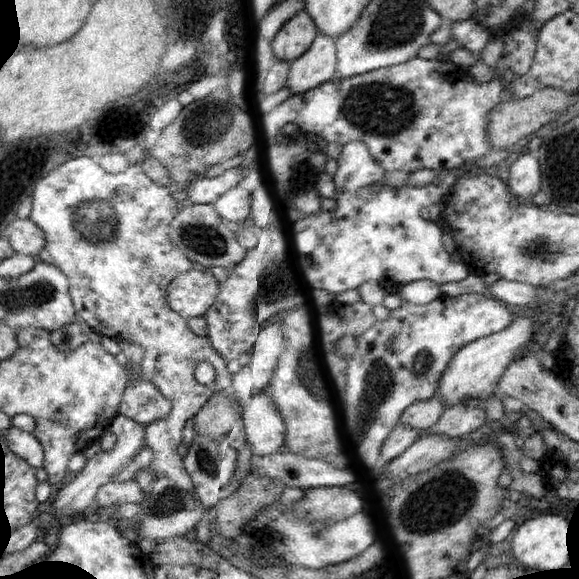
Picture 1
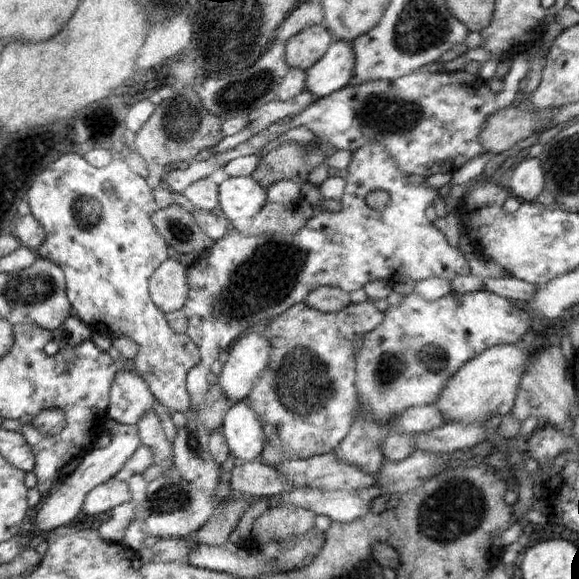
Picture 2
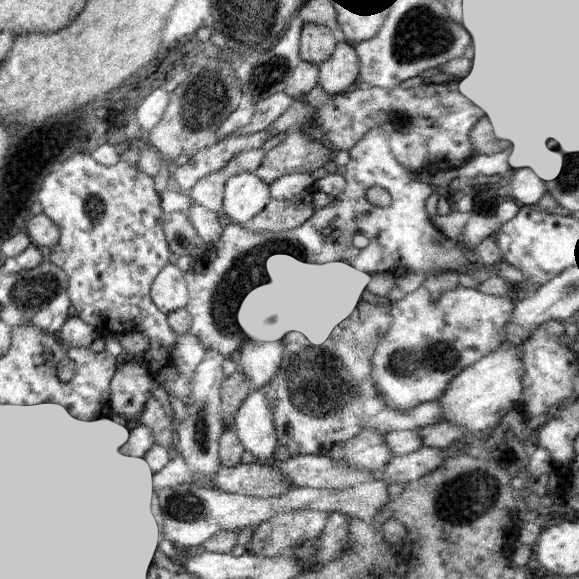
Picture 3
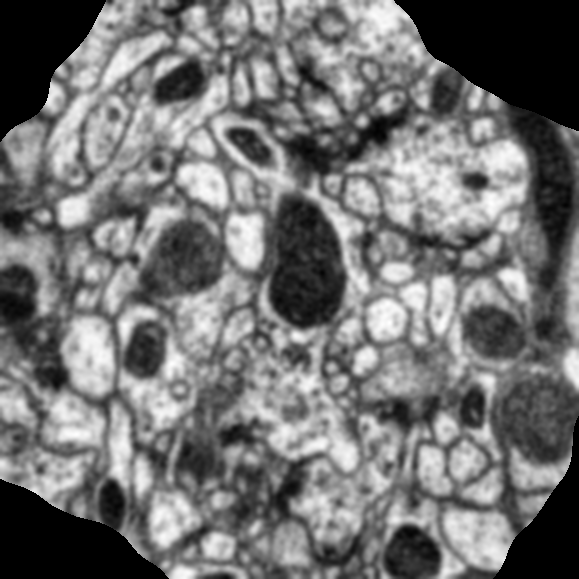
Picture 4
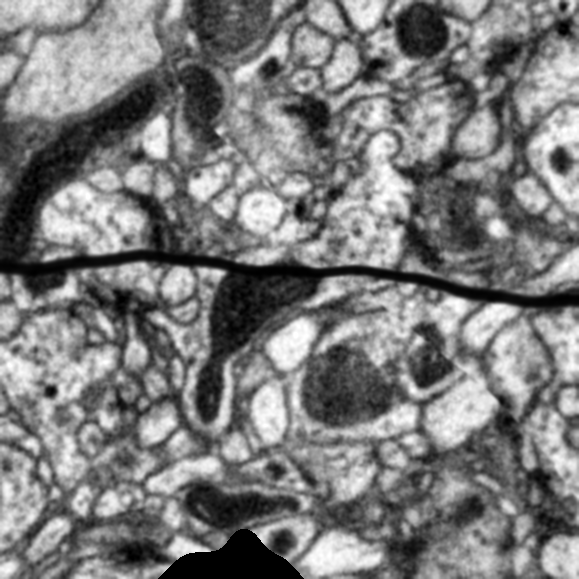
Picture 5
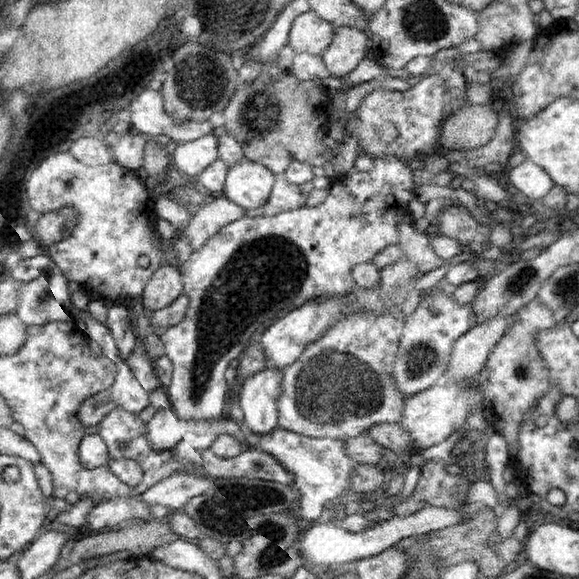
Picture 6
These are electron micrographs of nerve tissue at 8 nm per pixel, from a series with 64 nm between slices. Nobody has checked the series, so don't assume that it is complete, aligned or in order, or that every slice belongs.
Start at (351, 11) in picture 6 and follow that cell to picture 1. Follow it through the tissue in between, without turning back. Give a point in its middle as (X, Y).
(284, 12)

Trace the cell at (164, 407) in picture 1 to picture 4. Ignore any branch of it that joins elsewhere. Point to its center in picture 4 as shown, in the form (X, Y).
(322, 114)

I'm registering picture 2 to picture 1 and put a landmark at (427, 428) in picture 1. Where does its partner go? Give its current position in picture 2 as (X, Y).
(439, 432)

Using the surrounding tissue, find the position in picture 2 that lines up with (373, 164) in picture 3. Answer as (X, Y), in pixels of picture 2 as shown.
(373, 165)

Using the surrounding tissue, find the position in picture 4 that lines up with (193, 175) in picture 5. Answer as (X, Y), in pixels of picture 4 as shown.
(457, 290)

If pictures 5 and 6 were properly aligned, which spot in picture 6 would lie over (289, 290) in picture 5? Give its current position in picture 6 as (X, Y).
(275, 290)

